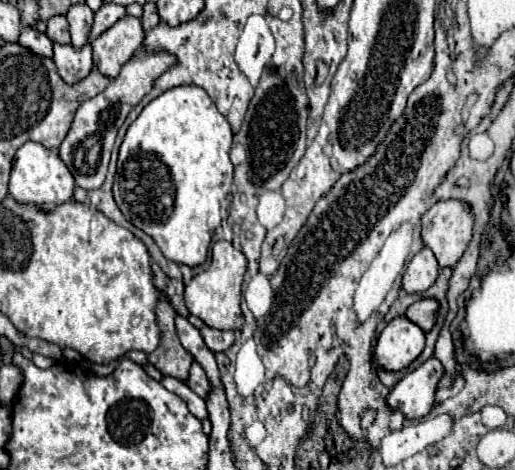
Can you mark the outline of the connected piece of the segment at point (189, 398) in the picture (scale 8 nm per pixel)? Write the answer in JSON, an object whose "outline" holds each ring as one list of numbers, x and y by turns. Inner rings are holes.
{"outline":[[164,376,164,380,162,380,162,384,170,390,170,392,174,392,174,394,178,394,186,404,188,404,188,408,190,408,190,412,198,418,198,420,206,420,208,418,208,410,206,410,206,402,196,394,196,392,192,392,184,382,180,382,180,380,176,380,176,378,170,378,170,376]]}

